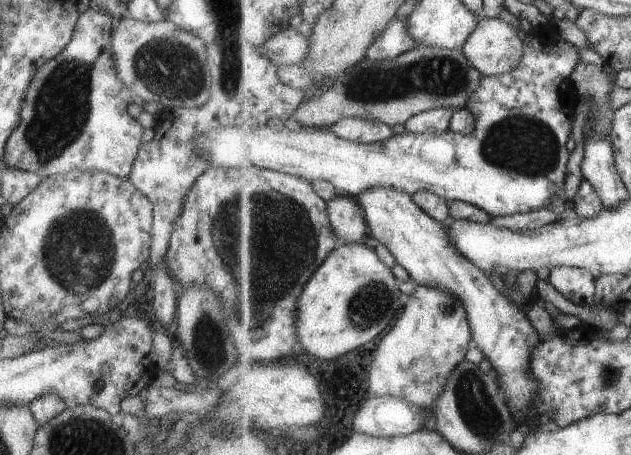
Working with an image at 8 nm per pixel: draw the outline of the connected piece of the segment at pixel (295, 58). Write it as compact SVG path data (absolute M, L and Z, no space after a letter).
M288 27L269 38L261 50L277 65L301 65L311 51L311 43L294 27Z

